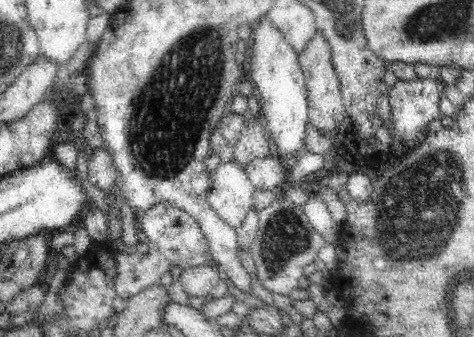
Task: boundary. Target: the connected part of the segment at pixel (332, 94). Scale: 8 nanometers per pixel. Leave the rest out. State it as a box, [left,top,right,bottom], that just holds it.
[298,31,345,134]

